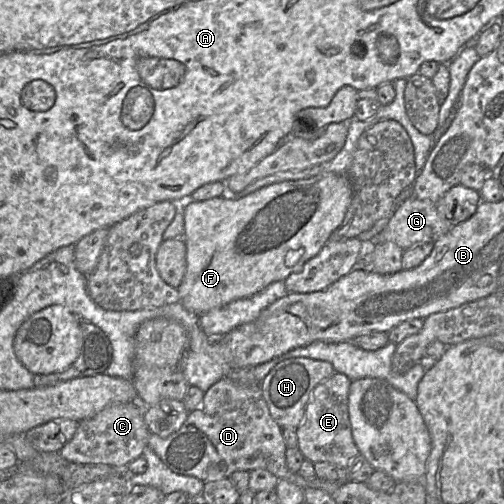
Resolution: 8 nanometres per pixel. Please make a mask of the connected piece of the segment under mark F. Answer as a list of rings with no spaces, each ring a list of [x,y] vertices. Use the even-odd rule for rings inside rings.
[[[331,172],[320,173],[310,178],[283,181],[265,186],[243,197],[232,196],[226,193],[205,201],[193,201],[188,199],[179,203],[184,216],[184,233],[182,239],[187,247],[187,268],[184,279],[178,287],[180,303],[189,311],[202,315],[214,308],[224,306],[232,301],[247,298],[260,292],[269,284],[276,281],[285,281],[292,273],[299,272],[304,264],[315,257],[328,242],[331,233],[342,223],[352,198],[352,187],[350,180],[345,174]]]

